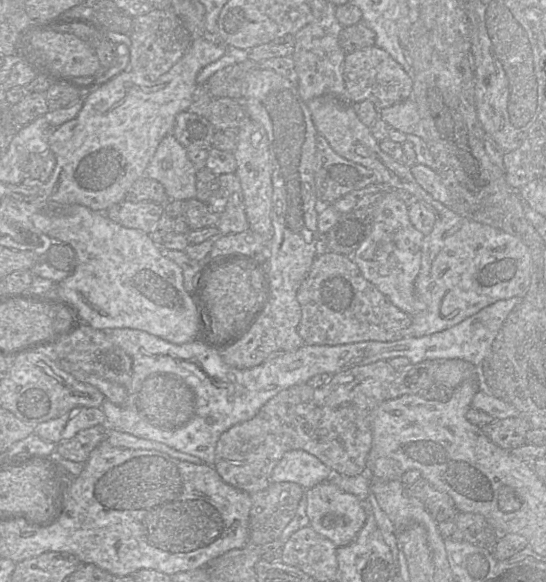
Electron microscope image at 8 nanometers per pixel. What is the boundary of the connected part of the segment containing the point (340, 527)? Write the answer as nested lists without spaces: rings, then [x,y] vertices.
[[[329,481],[306,489],[305,497],[307,499],[306,514],[309,519],[309,526],[337,547],[353,542],[366,522],[366,501],[342,491]]]

